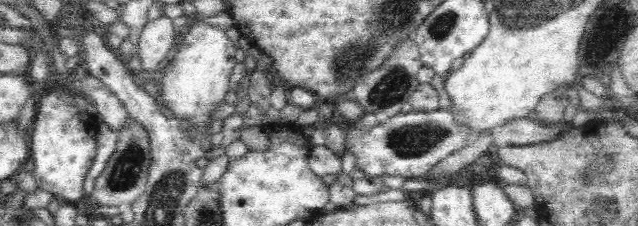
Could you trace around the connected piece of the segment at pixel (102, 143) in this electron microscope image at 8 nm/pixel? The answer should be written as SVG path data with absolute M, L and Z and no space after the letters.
M98 122L97 133L97 154L96 160L86 178L86 184L84 184L84 195L89 196L94 192L94 186L96 180L100 178L100 174L104 172L110 158L112 158L112 153L115 151L115 146L117 143L117 131L112 130L106 123Z

